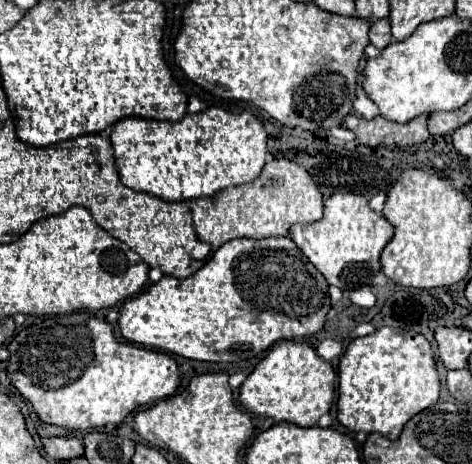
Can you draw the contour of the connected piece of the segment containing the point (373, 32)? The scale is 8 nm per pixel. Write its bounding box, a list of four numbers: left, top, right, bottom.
[370,19,392,49]

